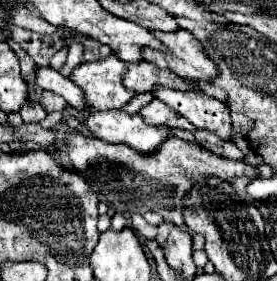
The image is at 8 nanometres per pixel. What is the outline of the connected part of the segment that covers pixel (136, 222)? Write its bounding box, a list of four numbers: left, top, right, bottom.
[131,215,157,239]

